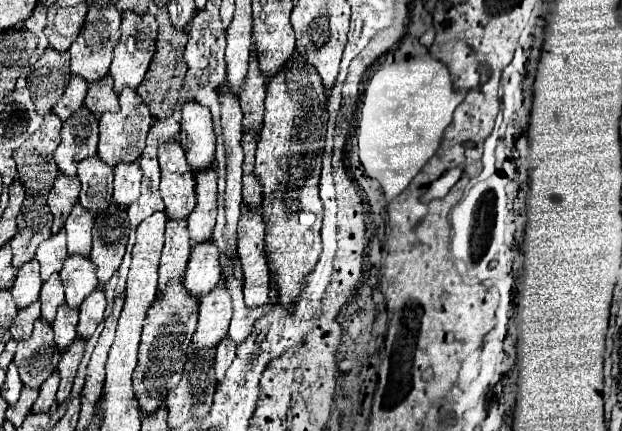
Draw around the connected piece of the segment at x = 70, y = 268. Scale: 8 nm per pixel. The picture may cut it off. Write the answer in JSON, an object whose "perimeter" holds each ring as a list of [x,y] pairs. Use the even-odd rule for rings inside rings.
{"perimeter":[[[68,255],[60,271],[60,277],[66,287],[66,303],[74,309],[82,305],[82,301],[98,285],[96,265],[90,261],[90,257],[84,255]]]}

